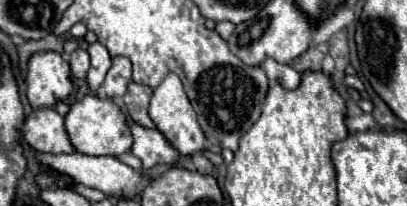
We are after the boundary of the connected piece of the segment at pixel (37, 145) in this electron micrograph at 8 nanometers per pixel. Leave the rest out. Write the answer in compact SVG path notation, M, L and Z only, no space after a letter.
M40 107L26 115L20 135L36 151L74 153L74 147L70 145L70 139L64 131L62 115L58 115L50 107Z

